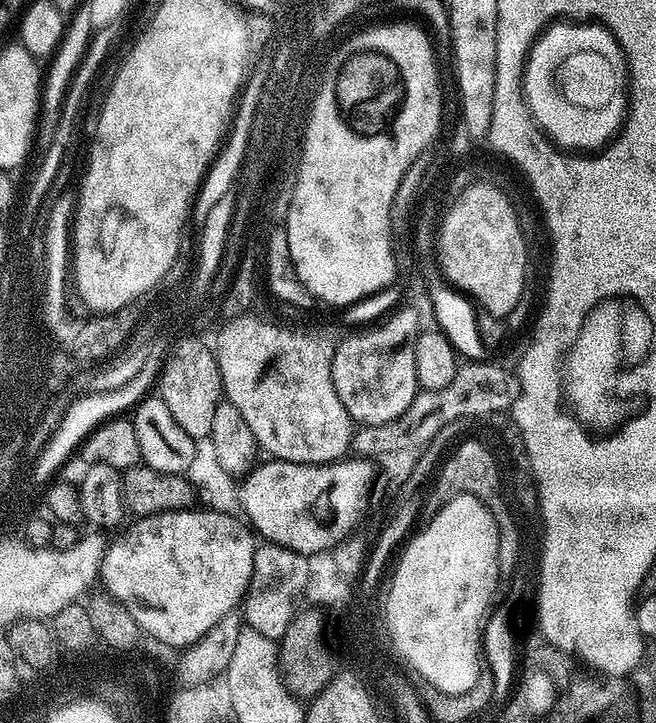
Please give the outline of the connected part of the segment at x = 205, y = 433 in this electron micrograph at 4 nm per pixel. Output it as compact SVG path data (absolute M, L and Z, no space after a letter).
M182 341L168 353L162 365L164 369L160 372L158 395L164 399L166 406L170 406L174 422L178 422L178 426L182 426L190 438L197 442L207 441L212 435L216 411L224 396L224 383L220 377L216 353L196 343Z

